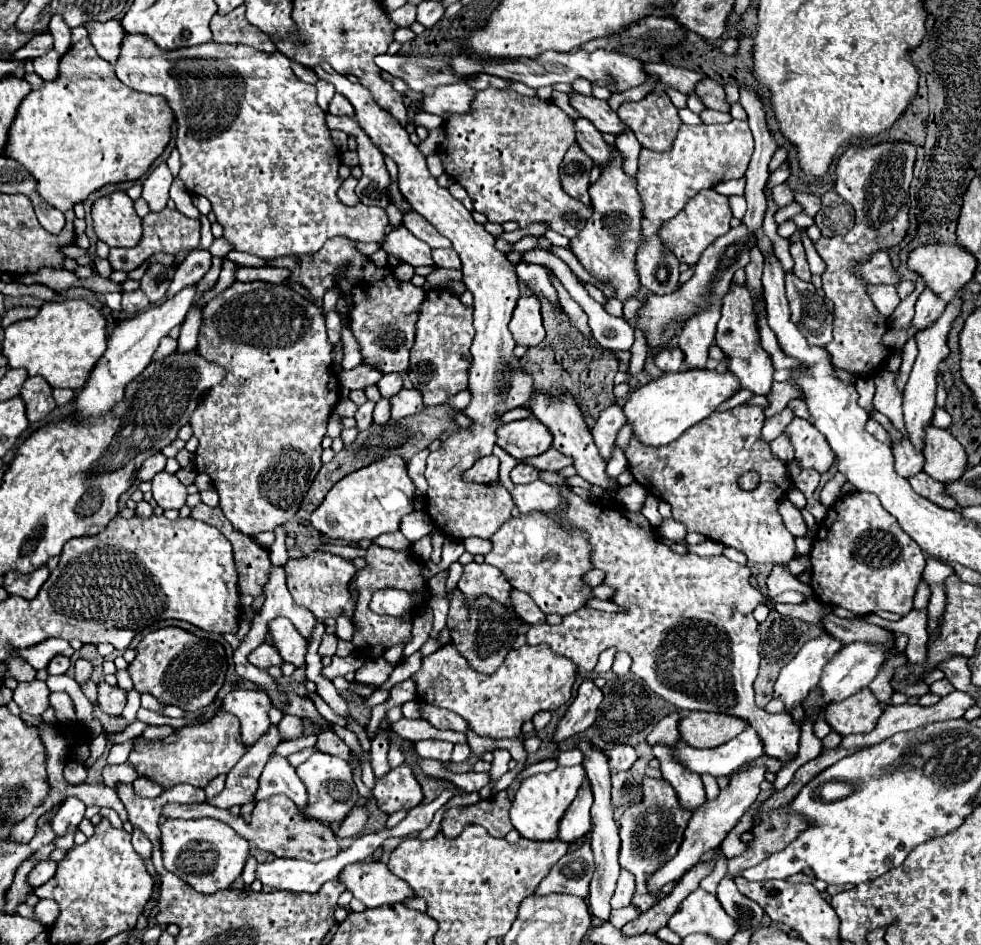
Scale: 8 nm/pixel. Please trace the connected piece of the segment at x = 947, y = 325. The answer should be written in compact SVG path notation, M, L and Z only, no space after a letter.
M953 297L949 303L947 303L947 309L943 313L943 317L931 325L929 329L925 331L919 331L915 335L917 339L917 347L919 347L919 355L917 355L917 361L911 369L911 375L909 375L909 381L905 385L905 401L903 401L903 413L905 413L905 425L907 425L907 431L909 431L909 437L913 441L913 445L917 449L923 449L923 427L931 423L931 417L933 417L933 409L935 409L935 389L937 389L937 383L935 383L935 377L937 377L937 371L939 371L939 363L947 357L949 353L949 347L947 347L947 333L951 329L951 323L953 319L957 317L959 313L959 305L961 305L961 299Z

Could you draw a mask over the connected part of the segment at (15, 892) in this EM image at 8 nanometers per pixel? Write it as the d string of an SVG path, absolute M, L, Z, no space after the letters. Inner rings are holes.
M27 859L27 863L21 863L21 867L17 869L13 887L11 887L11 891L9 891L9 901L7 901L7 907L5 907L5 911L7 911L9 915L15 915L15 907L17 907L19 903L23 903L23 901L25 901L25 895L29 895L29 893L33 891L33 889L25 883L25 877L29 875L29 871L31 871L35 865L37 865L37 861Z

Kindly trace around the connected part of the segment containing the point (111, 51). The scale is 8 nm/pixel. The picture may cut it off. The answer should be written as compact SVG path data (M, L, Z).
M89 21L89 23L85 23L85 29L87 29L89 39L91 39L93 47L97 49L97 53L103 59L107 59L109 63L115 63L117 55L119 55L121 39L125 35L125 29L121 27L121 23L119 21L105 21L105 23Z

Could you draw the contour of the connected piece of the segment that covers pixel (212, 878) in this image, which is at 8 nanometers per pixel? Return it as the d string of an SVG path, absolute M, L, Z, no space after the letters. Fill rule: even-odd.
M167 819L161 825L161 833L163 865L203 893L231 887L231 883L241 875L249 855L249 843L217 819Z

